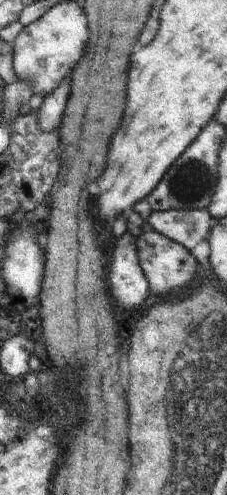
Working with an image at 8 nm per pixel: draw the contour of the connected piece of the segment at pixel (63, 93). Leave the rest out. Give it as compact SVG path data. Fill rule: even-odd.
M68 77L49 96L44 96L37 112L39 128L43 132L56 132L60 127L70 94L70 81L71 77Z

